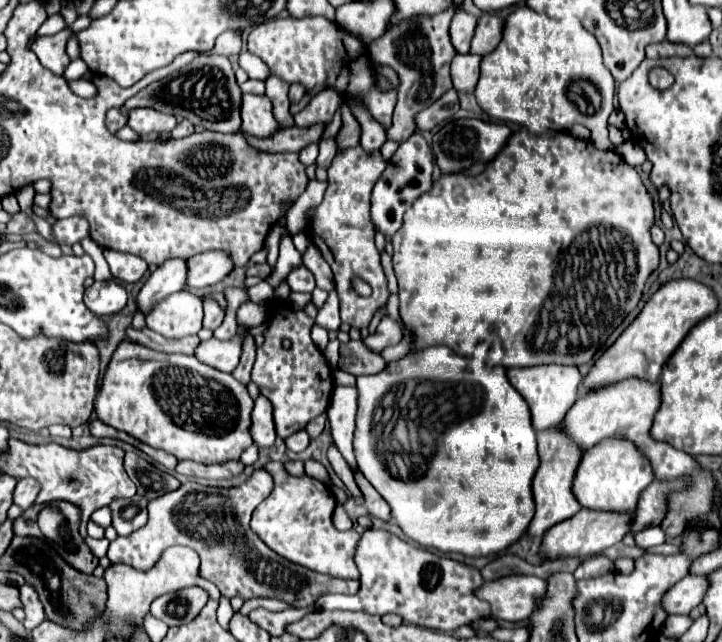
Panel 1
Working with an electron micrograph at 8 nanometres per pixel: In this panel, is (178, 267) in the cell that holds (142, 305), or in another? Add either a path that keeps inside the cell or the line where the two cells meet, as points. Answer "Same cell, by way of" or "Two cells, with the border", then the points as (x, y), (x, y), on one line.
Same cell, by way of (155, 283)

